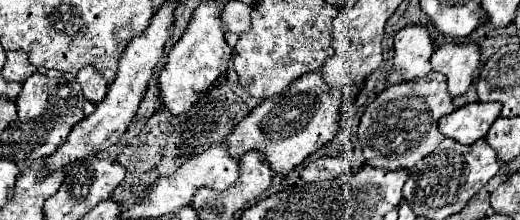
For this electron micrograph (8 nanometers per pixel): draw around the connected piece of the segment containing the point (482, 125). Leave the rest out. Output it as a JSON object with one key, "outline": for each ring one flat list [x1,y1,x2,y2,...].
{"outline":[[471,102,457,108,453,114,439,118,439,130,443,136,453,138,461,144,477,142,485,138,491,124,501,114,501,102]]}

